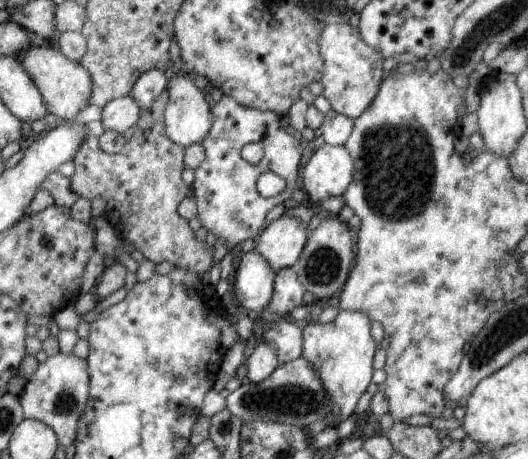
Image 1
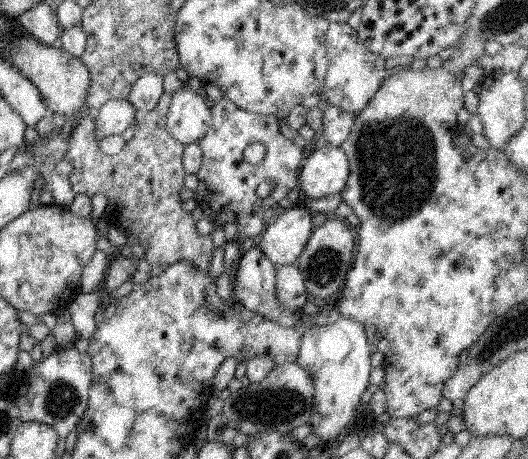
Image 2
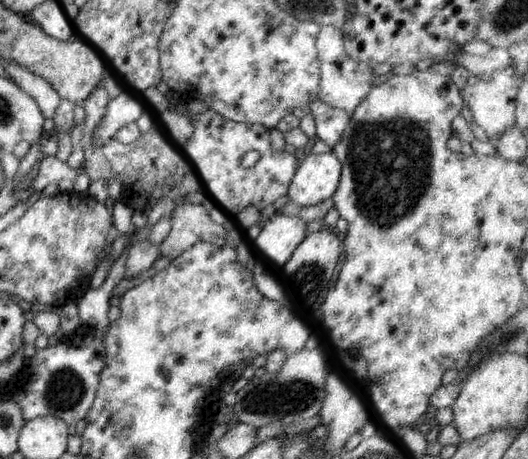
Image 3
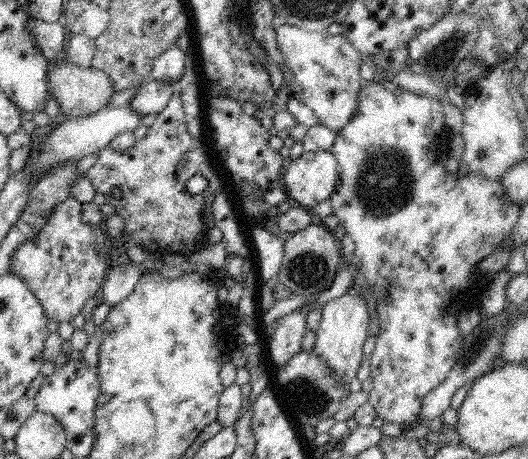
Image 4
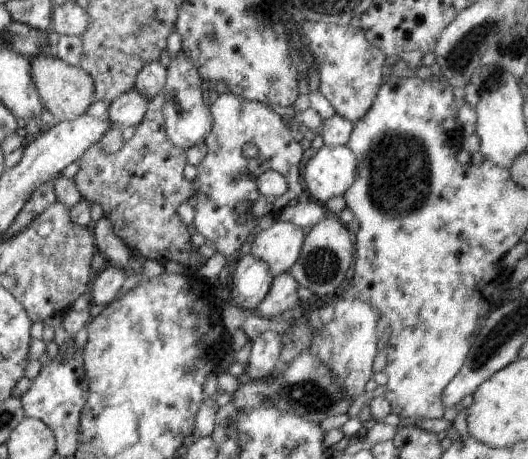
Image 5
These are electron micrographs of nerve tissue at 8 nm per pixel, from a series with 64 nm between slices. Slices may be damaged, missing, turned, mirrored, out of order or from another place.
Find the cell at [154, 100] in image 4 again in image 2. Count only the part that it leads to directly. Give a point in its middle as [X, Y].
[116, 116]

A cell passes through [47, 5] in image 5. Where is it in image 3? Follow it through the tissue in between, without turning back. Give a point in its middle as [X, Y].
[51, 17]

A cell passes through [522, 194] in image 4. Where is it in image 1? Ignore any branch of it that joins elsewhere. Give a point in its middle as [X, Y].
[526, 162]

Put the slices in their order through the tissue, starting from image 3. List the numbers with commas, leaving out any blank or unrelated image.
3, 2, 1, 5, 4

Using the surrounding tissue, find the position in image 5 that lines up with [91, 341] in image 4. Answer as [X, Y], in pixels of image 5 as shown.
[76, 345]

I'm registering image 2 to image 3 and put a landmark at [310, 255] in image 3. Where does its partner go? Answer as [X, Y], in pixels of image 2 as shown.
[326, 243]

